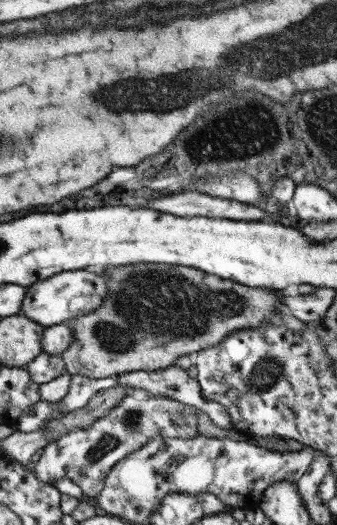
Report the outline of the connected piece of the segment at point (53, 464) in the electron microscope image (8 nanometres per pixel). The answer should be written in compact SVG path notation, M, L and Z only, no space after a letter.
M135 388L119 399L105 416L96 418L88 427L68 430L54 441L47 443L34 457L32 475L51 485L60 478L68 478L85 494L93 498L102 487L106 472L130 452L135 452L154 436L188 439L196 431L197 410L164 396L151 396L142 388Z

